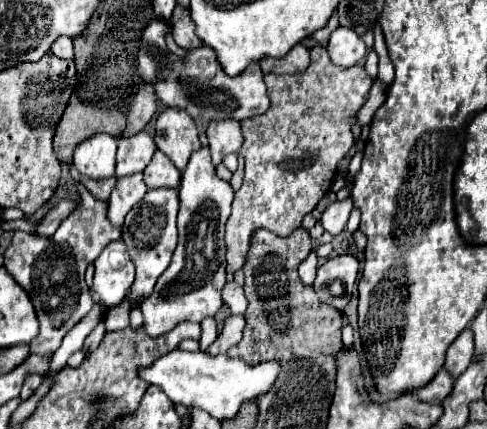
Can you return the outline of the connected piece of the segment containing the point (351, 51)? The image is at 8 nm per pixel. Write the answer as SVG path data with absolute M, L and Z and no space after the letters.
M338 27L328 39L328 55L338 67L352 67L366 55L366 45L360 35L350 29Z

